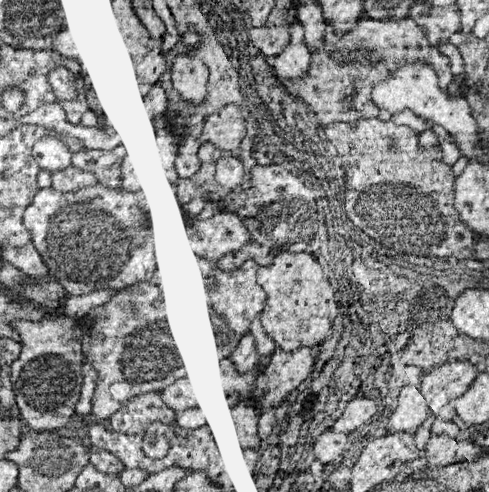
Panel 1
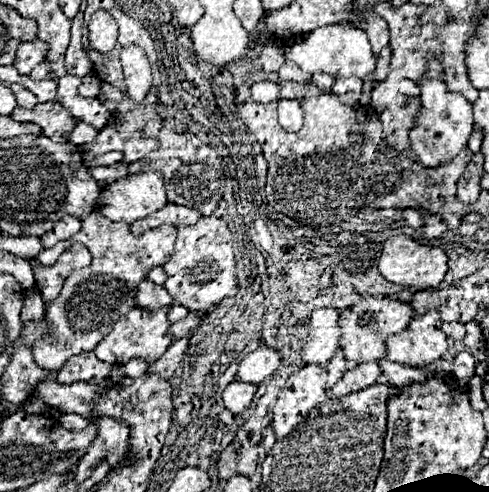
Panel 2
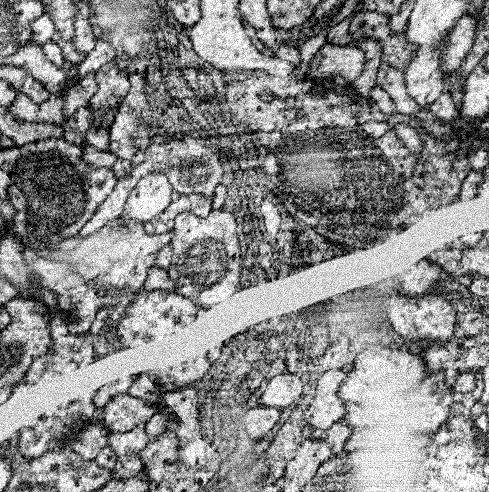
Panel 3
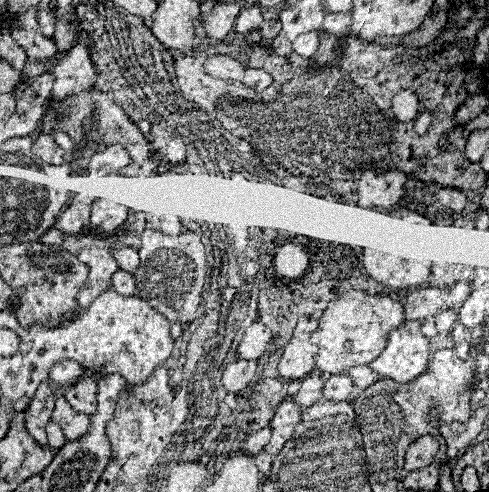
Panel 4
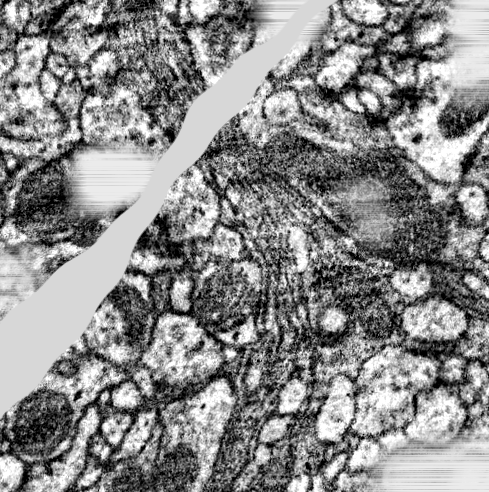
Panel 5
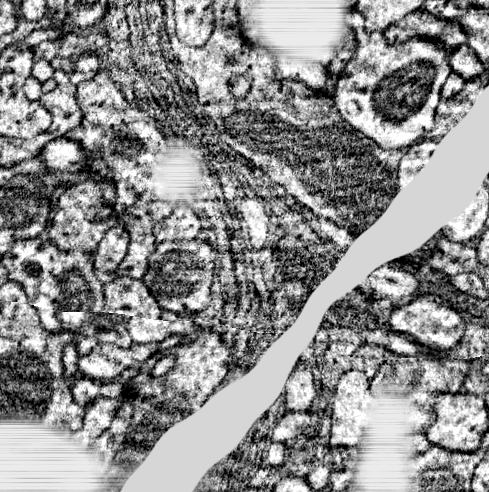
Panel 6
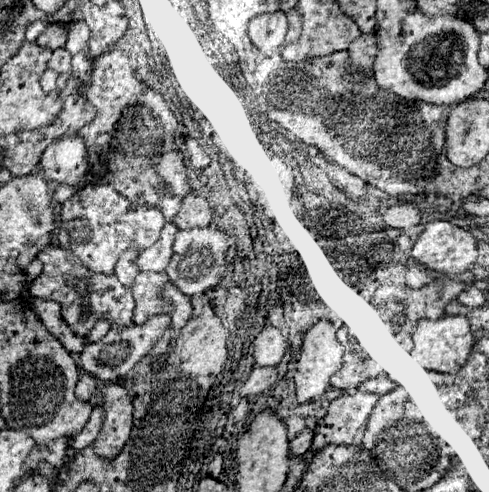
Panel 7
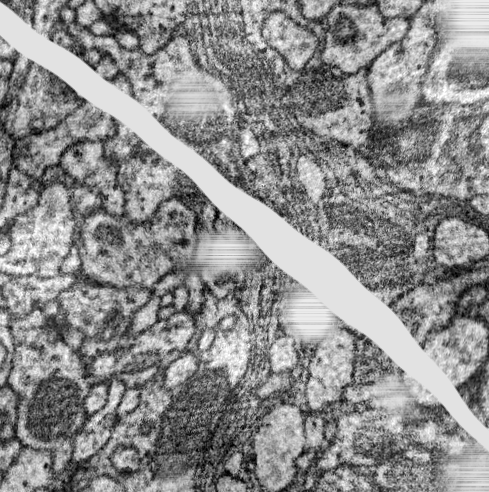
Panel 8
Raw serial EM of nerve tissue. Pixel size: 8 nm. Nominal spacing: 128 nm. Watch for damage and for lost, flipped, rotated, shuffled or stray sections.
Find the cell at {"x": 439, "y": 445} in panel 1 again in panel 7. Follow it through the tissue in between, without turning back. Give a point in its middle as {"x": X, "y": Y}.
{"x": 352, "y": 411}

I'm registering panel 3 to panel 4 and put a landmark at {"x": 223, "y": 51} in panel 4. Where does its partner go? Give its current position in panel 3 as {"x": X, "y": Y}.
{"x": 265, "y": 70}

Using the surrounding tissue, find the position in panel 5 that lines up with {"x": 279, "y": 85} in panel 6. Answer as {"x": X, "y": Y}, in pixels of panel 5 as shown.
{"x": 314, "y": 104}

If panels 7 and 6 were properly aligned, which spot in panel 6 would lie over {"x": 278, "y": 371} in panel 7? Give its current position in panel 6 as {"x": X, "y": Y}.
{"x": 308, "y": 413}

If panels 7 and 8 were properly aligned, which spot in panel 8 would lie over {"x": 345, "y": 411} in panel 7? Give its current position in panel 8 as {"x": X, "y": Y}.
{"x": 359, "y": 426}

